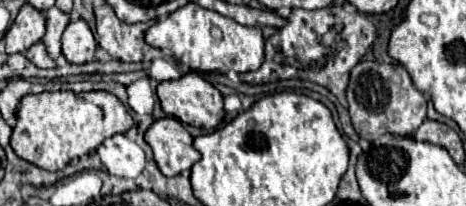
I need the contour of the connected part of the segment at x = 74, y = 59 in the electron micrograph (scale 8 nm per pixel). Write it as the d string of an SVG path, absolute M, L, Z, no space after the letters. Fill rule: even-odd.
M82 19L70 23L62 35L62 55L66 57L66 61L74 65L84 65L94 61L94 53L96 41L90 27Z

